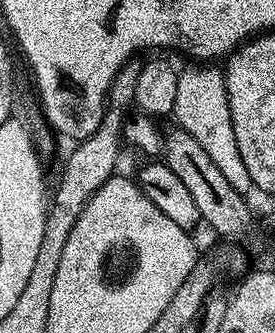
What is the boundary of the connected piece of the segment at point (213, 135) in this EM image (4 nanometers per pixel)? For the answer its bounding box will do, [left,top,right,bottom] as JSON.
[173,67,252,194]

